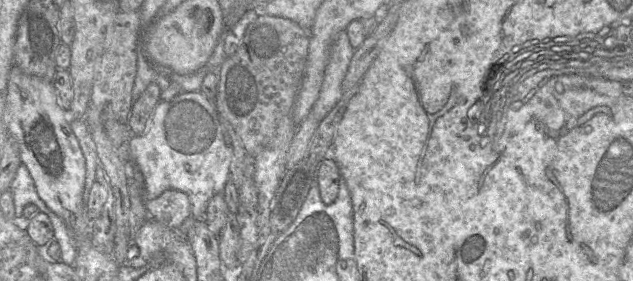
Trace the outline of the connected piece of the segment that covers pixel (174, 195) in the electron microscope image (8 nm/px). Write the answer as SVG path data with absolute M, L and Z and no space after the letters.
M175 189L166 190L159 197L147 200L146 209L149 218L172 229L179 229L192 214L187 194Z

